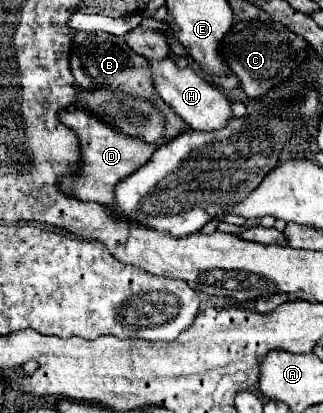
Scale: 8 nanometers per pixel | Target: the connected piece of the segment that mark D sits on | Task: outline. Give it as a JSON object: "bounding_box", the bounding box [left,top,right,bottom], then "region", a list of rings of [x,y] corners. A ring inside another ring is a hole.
{"bounding_box":[61,110,159,204],"region":[[[65,110],[61,112],[61,122],[75,130],[81,142],[81,172],[63,178],[61,180],[61,190],[65,194],[73,194],[75,198],[83,200],[83,202],[97,202],[97,204],[111,204],[113,202],[113,190],[117,186],[117,182],[121,182],[121,178],[127,178],[129,174],[133,174],[139,166],[143,166],[145,162],[149,162],[149,158],[153,156],[153,152],[159,148],[157,146],[149,146],[147,142],[141,142],[141,138],[133,138],[133,136],[125,136],[117,130],[113,130],[109,124],[105,124],[103,120],[99,120],[97,116],[85,112],[85,110]]]}

